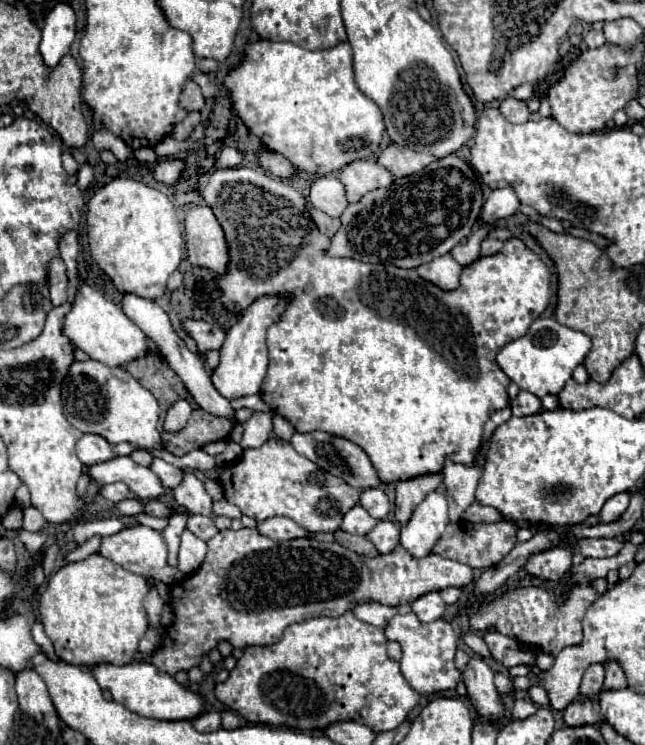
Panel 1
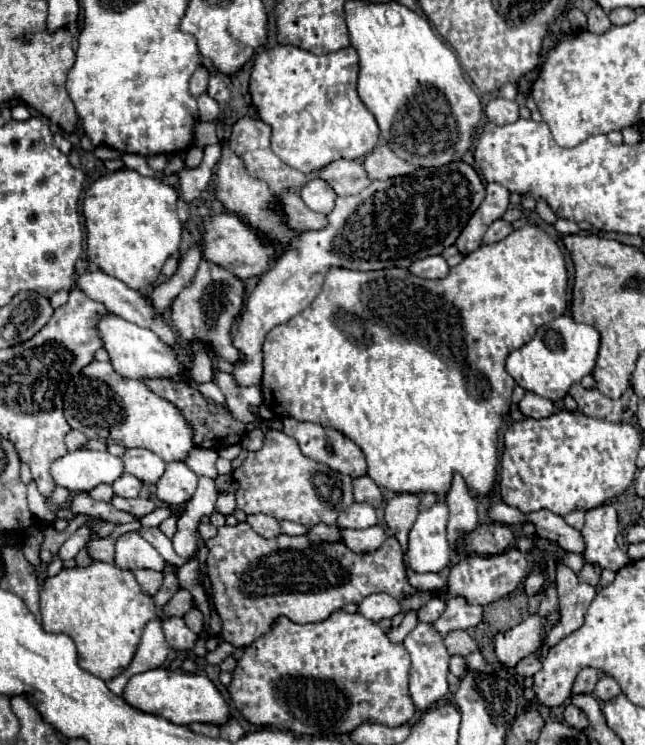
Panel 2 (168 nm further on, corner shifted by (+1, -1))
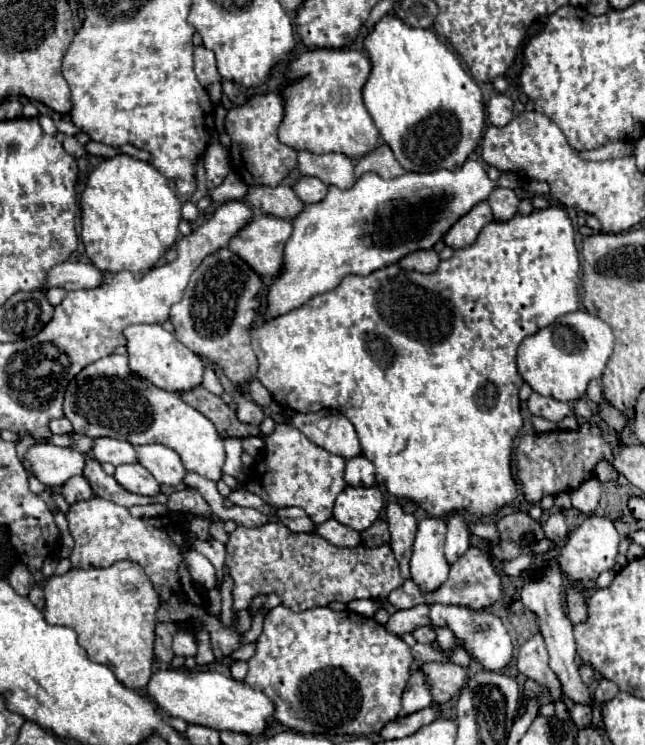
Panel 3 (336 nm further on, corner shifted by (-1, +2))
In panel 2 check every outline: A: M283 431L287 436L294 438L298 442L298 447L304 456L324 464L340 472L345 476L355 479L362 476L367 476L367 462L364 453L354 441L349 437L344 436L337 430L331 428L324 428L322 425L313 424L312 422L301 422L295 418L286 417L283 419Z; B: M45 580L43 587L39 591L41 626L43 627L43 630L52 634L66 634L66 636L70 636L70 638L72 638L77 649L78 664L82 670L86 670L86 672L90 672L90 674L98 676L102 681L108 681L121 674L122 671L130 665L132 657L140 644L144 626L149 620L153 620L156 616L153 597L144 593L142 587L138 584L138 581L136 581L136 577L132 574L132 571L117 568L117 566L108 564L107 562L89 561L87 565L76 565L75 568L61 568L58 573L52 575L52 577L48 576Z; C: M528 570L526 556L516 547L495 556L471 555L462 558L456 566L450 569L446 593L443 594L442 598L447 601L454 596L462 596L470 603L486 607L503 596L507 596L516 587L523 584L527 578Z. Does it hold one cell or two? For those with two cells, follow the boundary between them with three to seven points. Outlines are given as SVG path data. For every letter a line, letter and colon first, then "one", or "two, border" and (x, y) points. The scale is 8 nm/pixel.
A: one
B: one
C: one

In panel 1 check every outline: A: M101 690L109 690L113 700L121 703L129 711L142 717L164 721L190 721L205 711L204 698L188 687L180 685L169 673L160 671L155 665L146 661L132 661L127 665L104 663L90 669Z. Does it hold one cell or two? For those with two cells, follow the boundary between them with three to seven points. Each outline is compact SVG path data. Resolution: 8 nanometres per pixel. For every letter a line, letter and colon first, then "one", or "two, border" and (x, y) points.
A: one

